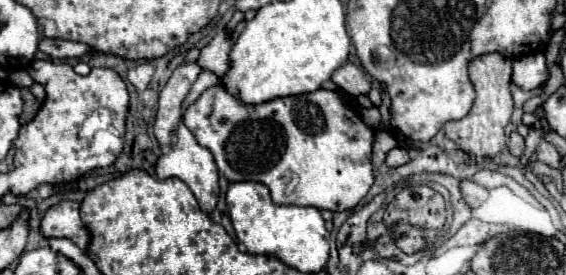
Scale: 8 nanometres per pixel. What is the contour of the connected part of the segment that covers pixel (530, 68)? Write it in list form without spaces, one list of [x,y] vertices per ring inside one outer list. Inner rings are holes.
[[[529,54],[521,56],[513,62],[513,84],[517,84],[521,90],[535,90],[549,78],[545,56]]]

